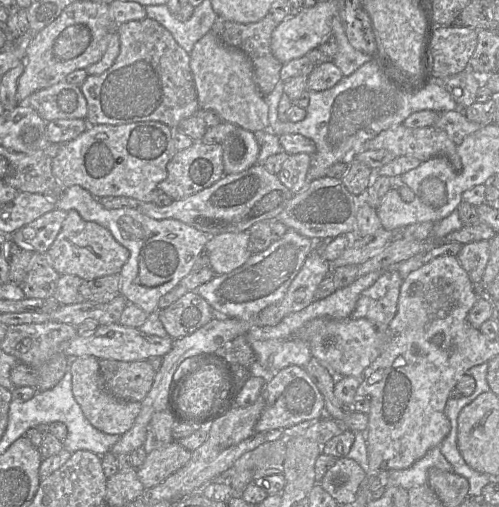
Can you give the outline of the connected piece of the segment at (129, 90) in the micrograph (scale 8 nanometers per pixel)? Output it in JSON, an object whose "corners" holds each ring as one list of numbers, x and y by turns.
{"corners":[[148,17,143,20,135,20,119,24,116,27,116,32,119,36,120,52,113,65,100,75,88,75,80,87,87,101,88,112,86,121,88,126,98,124,122,125,140,121,157,121,166,124,170,128,176,128,182,120,195,115,199,109,199,104,190,68,190,55,176,42,171,33,160,23]]}

